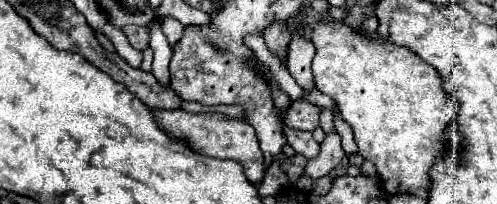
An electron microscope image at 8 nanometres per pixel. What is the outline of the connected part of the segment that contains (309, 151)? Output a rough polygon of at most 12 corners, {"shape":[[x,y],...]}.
{"shape":[[284,126],[288,144],[306,158],[318,156],[310,132]]}

